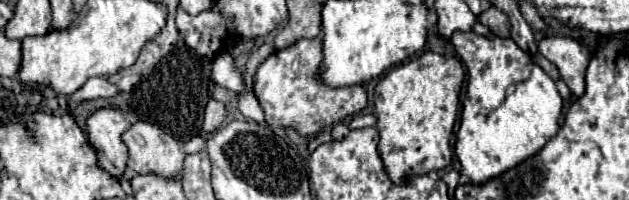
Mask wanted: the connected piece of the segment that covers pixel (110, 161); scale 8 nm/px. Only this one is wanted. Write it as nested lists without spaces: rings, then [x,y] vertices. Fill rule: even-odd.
[[[116,106],[96,110],[86,120],[86,136],[92,146],[98,168],[106,170],[112,178],[120,180],[126,172],[128,148],[122,142],[122,134],[132,126],[126,112]]]

